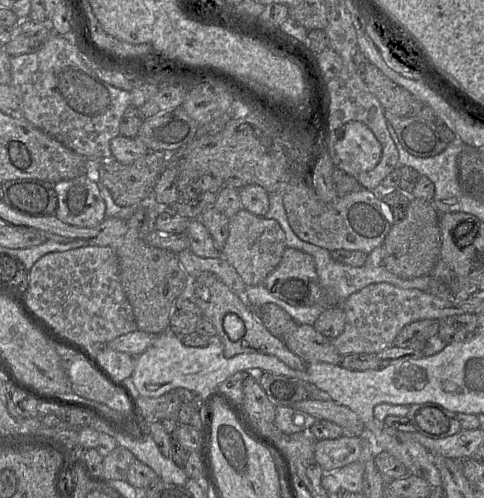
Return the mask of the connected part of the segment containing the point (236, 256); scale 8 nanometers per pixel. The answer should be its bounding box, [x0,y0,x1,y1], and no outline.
[221,208,286,286]

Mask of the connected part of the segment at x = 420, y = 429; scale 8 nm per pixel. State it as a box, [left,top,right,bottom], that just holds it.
[406,403,460,439]

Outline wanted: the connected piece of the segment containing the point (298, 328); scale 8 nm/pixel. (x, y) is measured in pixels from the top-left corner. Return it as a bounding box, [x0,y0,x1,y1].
[281,325,342,364]

